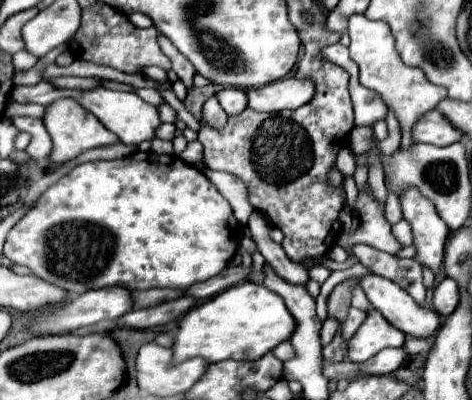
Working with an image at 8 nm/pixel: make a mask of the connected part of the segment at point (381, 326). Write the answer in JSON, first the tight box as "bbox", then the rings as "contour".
{"bbox":[348,309,406,363],"contour":[[[372,309],[368,311],[356,335],[352,335],[348,341],[348,359],[354,363],[364,363],[386,347],[402,347],[404,339],[406,335],[400,329],[392,327],[380,315],[380,311]]]}

